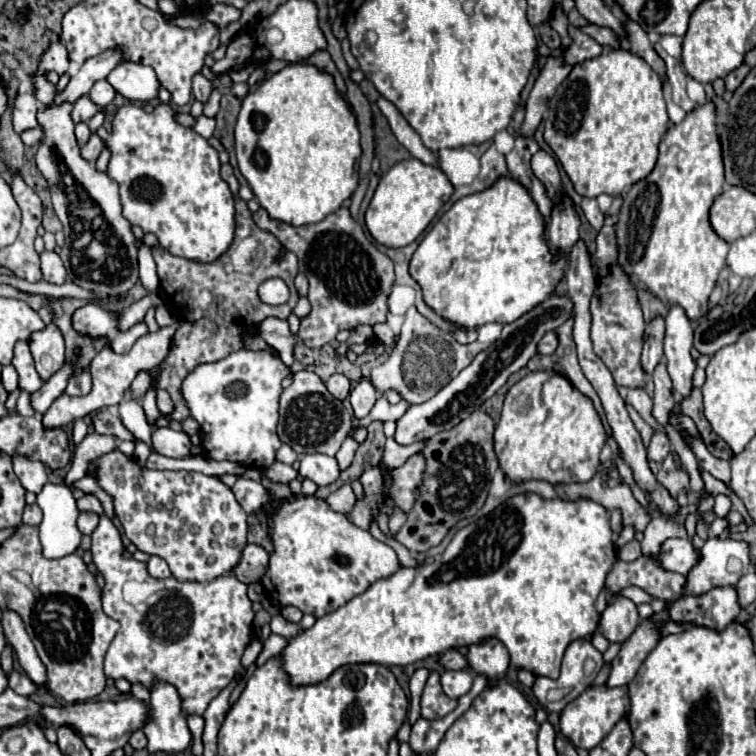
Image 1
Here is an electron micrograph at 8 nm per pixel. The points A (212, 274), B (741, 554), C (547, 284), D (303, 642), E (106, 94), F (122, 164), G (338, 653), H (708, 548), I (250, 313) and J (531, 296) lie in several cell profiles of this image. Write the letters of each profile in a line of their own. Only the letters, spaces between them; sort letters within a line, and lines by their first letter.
A I
B H
C J
D G
E
F

